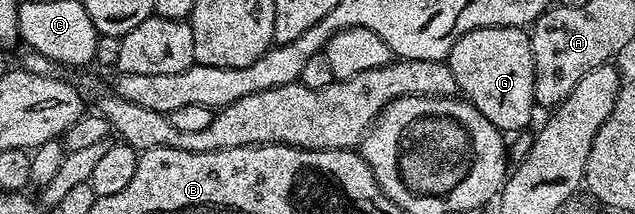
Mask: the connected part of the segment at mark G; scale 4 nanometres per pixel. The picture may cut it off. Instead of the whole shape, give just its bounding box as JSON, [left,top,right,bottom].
[445,25,537,135]

